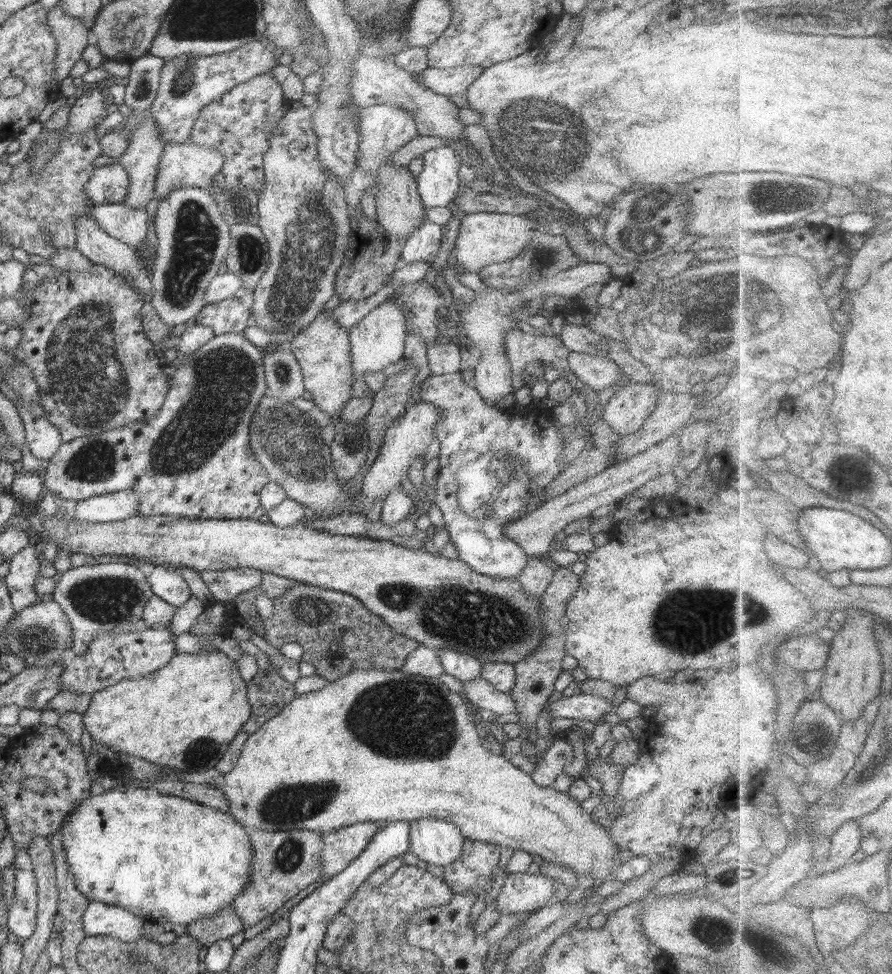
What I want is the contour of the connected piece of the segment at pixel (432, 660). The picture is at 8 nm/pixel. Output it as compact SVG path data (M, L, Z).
M422 643L406 657L402 668L399 670L428 678L439 678L444 673L437 650Z

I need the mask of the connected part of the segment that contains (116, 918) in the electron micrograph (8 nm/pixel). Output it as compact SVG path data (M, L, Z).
M91 901L82 916L82 925L86 937L99 935L118 937L122 942L130 942L134 939L148 937L148 925L158 925L164 932L172 931L171 922L156 923L146 919L140 919L134 914L120 908Z

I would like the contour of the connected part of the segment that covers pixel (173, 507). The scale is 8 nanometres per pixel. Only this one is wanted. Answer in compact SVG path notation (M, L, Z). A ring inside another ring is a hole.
M244 332L229 333L214 336L206 345L198 348L193 355L185 356L168 378L168 394L160 412L153 416L143 418L129 426L119 426L104 433L78 438L72 442L62 443L58 451L49 460L48 467L41 472L45 493L53 492L60 499L73 501L86 500L93 496L107 495L132 489L138 496L138 516L168 515L173 517L199 518L199 519L249 519L261 507L260 493L263 486L270 482L267 472L261 462L252 453L250 447L250 420L259 405L260 399L268 393L265 371L263 366L264 349L257 348L250 343Z

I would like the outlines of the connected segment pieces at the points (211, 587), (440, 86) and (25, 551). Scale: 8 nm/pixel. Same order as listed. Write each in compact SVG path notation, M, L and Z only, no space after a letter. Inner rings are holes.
M254 568L204 570L199 574L215 601L232 601L242 593L252 592L262 583L263 572Z
M459 66L458 68L430 68L423 70L420 74L416 74L416 79L429 88L431 92L442 94L453 99L455 95L464 95L467 93L468 87L482 74L484 68L481 66Z
M28 545L18 551L9 561L6 582L16 616L22 609L32 608L40 597L34 591L38 581L41 560L36 556L34 547Z

